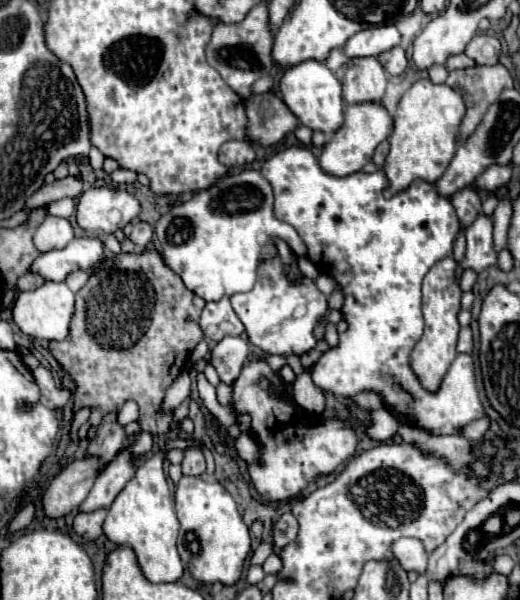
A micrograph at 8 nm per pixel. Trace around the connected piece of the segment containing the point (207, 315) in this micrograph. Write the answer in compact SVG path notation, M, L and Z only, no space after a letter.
M223 296L217 302L207 302L201 314L201 328L205 332L205 338L213 342L223 340L225 336L241 336L245 332L243 322L231 308L229 296Z

